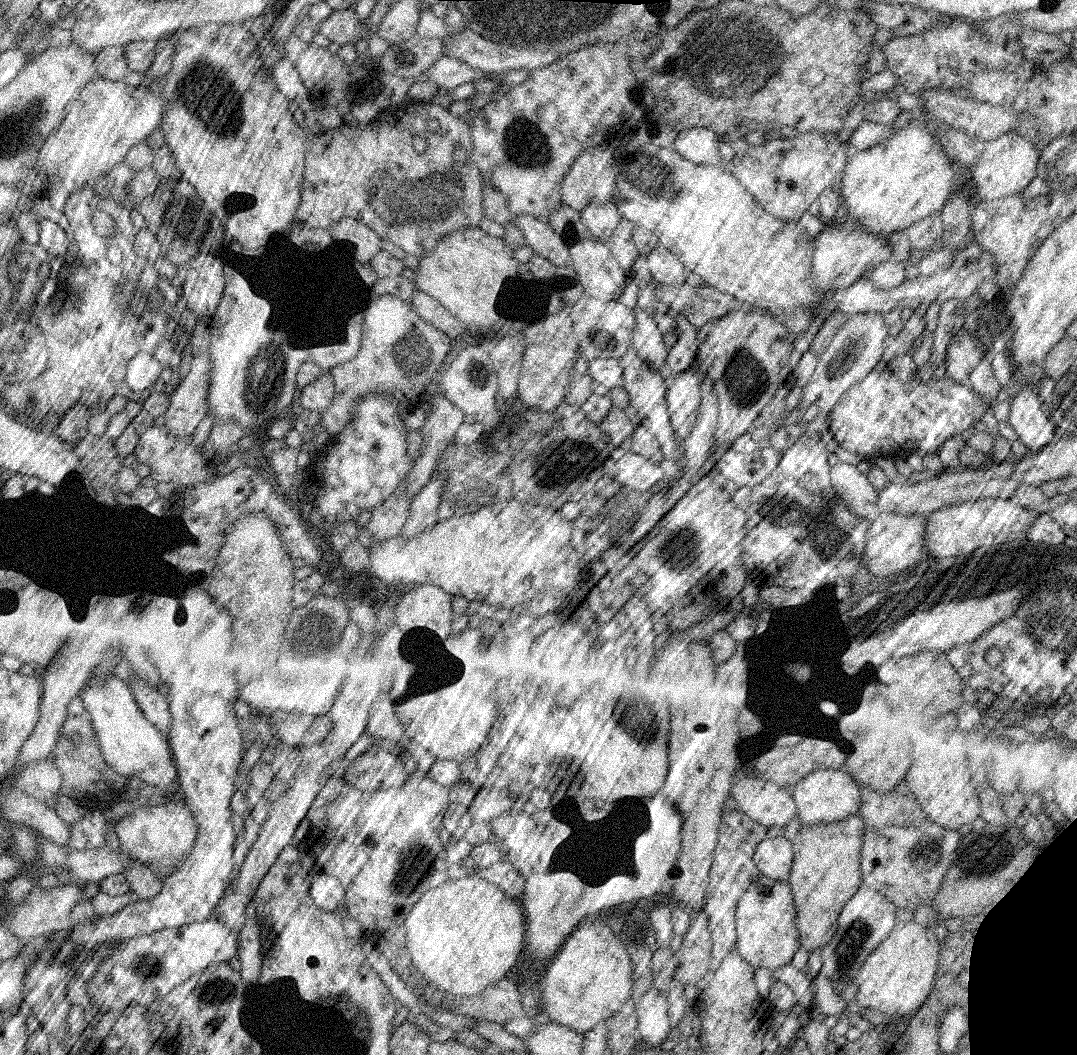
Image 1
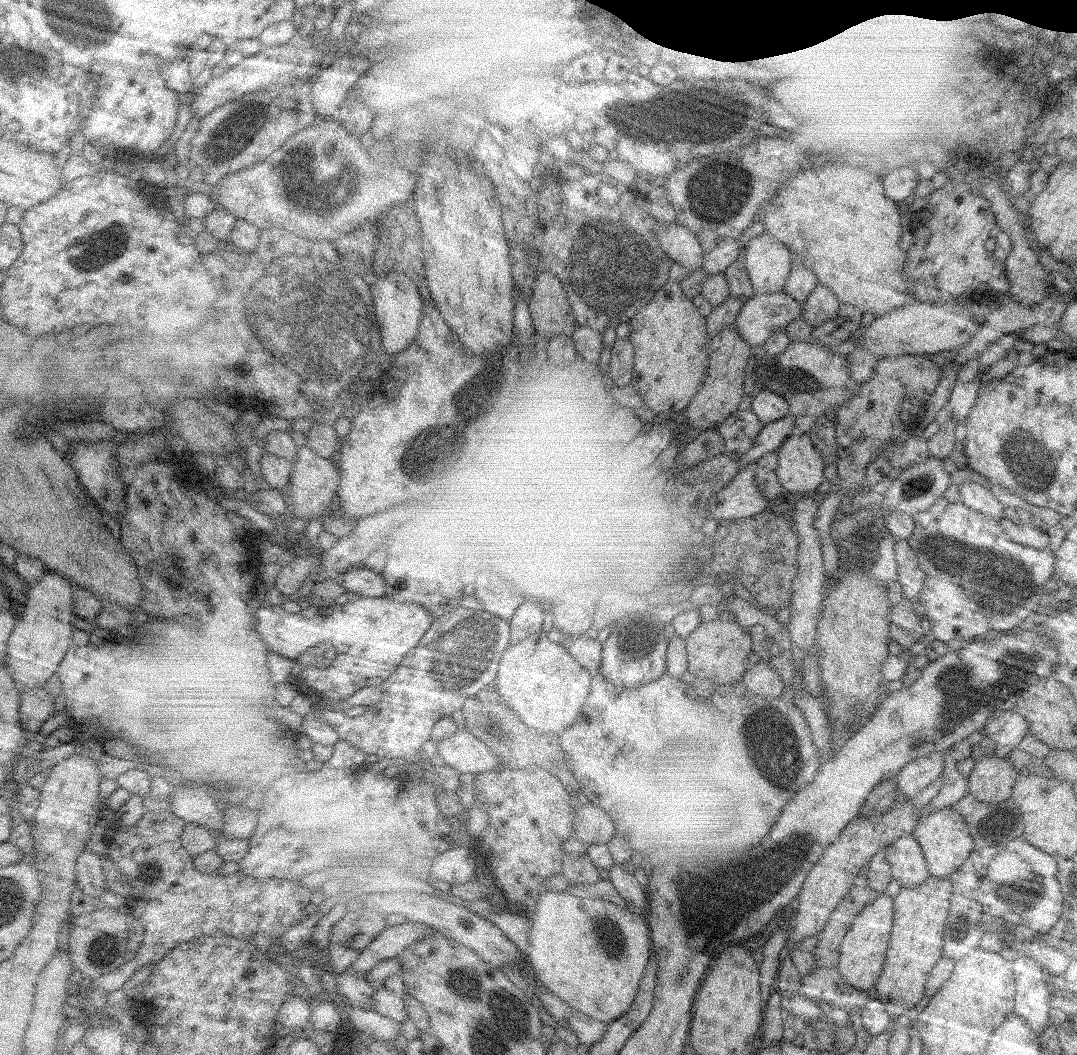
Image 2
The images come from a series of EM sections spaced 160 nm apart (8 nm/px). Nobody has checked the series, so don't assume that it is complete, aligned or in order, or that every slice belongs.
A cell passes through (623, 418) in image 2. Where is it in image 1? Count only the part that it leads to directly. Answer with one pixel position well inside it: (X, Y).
(470, 384)

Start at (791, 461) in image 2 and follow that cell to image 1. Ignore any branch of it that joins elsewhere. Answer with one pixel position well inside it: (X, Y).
(683, 391)

